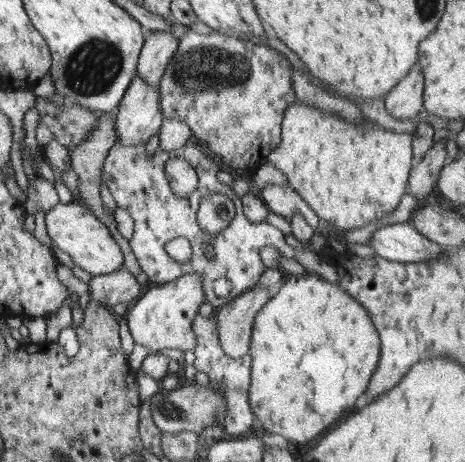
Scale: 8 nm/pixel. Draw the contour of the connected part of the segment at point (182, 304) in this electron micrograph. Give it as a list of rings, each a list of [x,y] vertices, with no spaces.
[[[188,273],[172,283],[149,286],[126,316],[134,342],[146,346],[149,354],[162,348],[194,351],[197,342],[193,322],[206,301],[204,277],[198,273]]]

